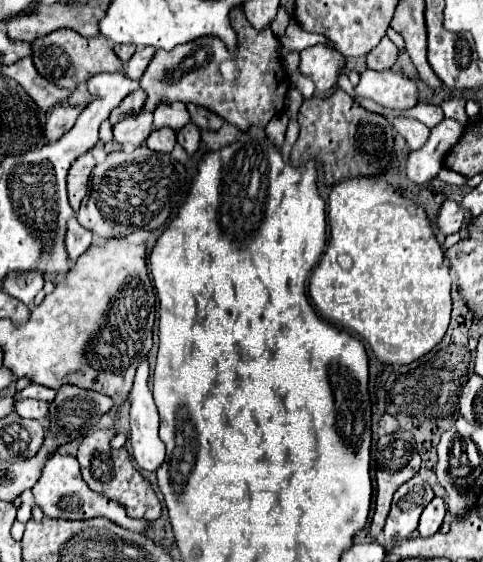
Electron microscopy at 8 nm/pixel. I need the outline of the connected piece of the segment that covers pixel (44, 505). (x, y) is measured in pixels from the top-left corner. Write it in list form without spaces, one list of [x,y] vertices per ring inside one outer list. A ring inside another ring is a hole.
[[[55,453],[47,461],[47,465],[43,467],[43,473],[39,477],[39,483],[35,483],[35,487],[33,487],[33,495],[35,495],[35,503],[41,507],[41,511],[47,517],[63,517],[63,519],[107,517],[109,521],[115,521],[117,525],[121,525],[121,527],[125,527],[129,531],[137,531],[137,533],[141,533],[149,525],[143,519],[129,519],[125,515],[125,509],[119,503],[113,503],[107,497],[87,489],[87,483],[81,479],[81,473],[79,473],[79,463],[71,455]]]

